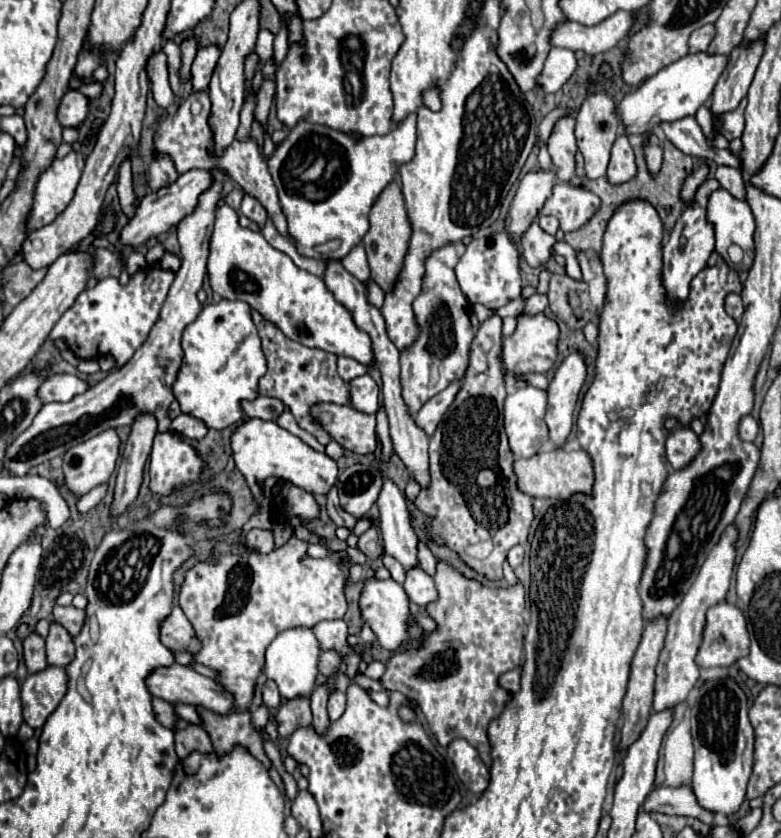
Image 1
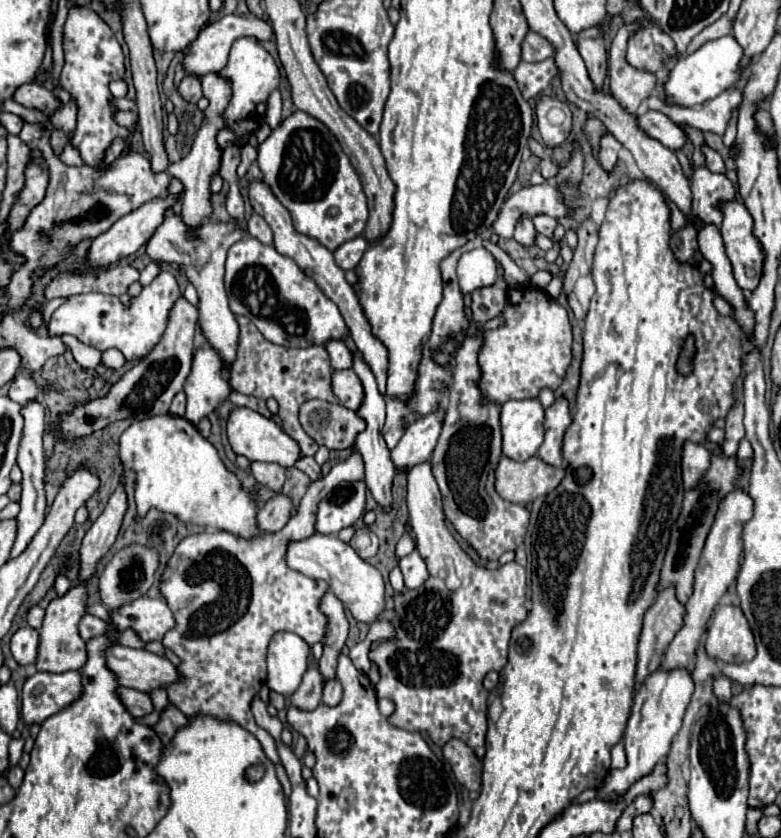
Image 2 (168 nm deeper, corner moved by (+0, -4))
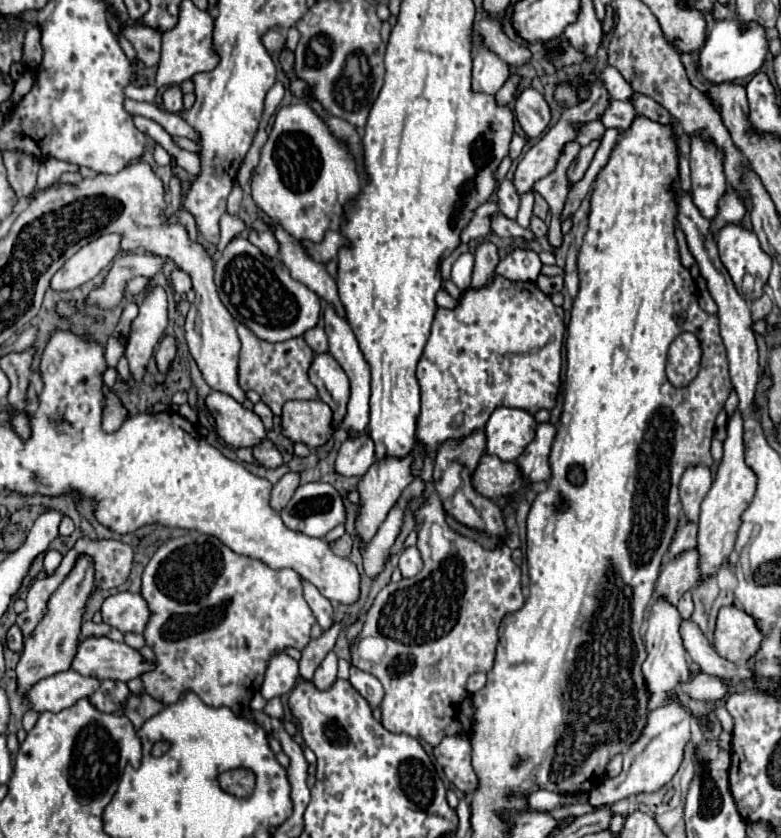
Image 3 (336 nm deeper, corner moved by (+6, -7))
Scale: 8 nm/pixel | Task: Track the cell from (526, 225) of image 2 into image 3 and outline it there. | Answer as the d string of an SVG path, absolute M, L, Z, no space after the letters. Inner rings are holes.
M503 180L499 186L499 210L505 218L515 220L517 218L517 210L519 210L519 194L515 190L515 186L509 180Z

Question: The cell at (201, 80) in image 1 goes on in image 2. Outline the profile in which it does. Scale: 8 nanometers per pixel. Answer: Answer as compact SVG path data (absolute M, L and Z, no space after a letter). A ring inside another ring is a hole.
M185 75L185 79L177 87L177 91L187 103L197 103L203 97L201 83L199 83L199 79L195 79L195 75Z

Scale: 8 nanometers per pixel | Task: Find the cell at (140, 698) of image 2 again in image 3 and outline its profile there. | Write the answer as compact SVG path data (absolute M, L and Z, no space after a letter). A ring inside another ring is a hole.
M105 680L105 682L101 682L97 692L89 700L101 712L119 712L125 706L125 702L129 700L129 696L131 696L131 692L125 682Z

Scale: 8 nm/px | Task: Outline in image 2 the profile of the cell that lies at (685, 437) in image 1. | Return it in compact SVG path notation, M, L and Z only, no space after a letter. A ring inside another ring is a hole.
M685 443L683 447L683 485L685 489L695 489L699 479L705 475L705 471L711 465L711 453L703 445L695 443Z

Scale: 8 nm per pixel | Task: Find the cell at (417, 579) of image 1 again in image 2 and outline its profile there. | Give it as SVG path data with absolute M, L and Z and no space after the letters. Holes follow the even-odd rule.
M415 549L413 553L401 557L399 561L399 567L401 567L401 573L405 577L405 587L409 589L415 589L415 587L421 587L425 581L427 581L427 567L425 567L425 561L421 559L419 551Z

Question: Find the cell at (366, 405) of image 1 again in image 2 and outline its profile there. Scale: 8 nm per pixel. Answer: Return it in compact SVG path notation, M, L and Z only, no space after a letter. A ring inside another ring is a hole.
M333 369L331 373L331 389L339 403L347 409L357 409L363 399L363 387L359 377L351 369Z

